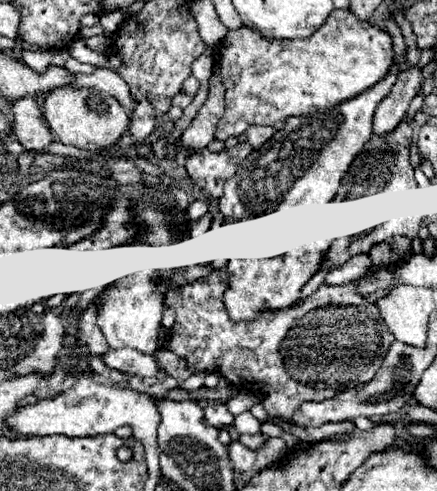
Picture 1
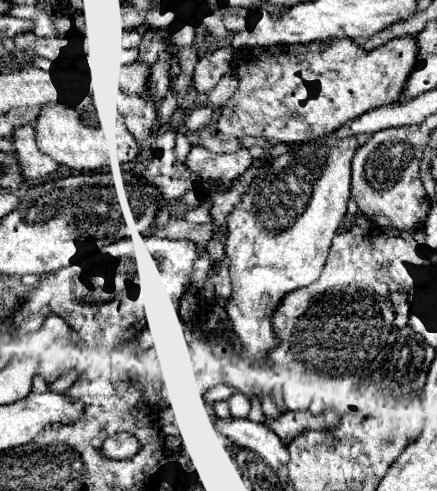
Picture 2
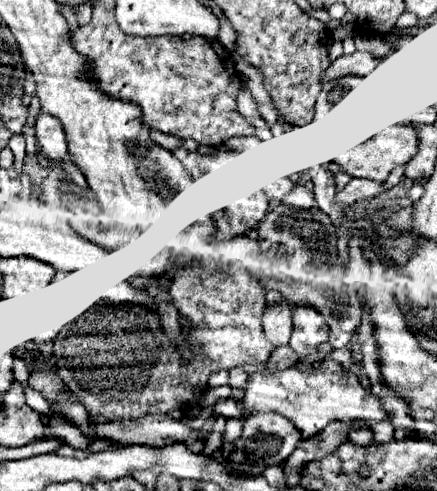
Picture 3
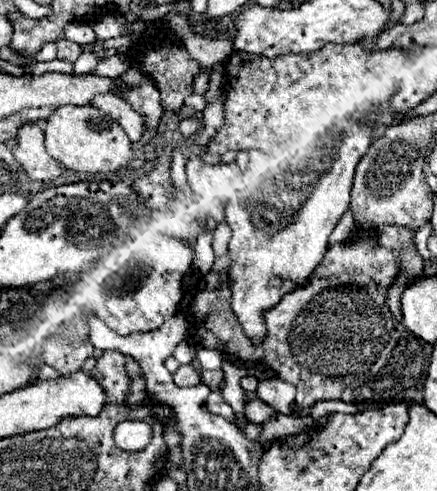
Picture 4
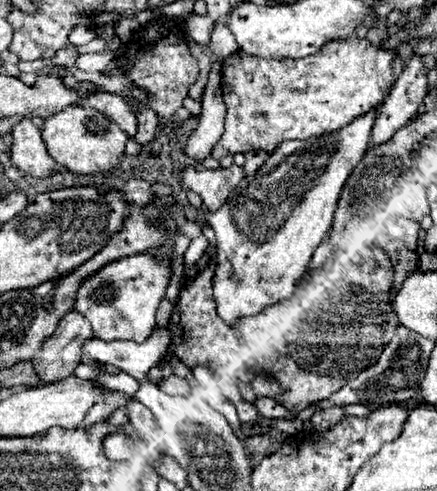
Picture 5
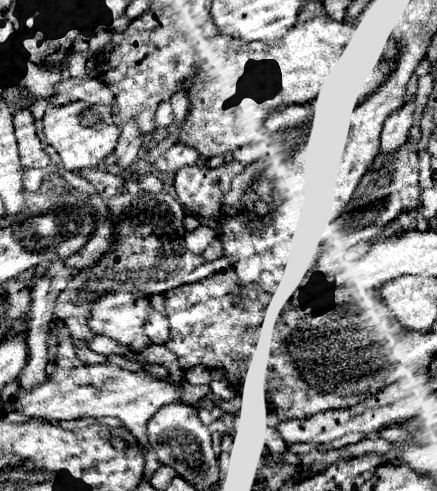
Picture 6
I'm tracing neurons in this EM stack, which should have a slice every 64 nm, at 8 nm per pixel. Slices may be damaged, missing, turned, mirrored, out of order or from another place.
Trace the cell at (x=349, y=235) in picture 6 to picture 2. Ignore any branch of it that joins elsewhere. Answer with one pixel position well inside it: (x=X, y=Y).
(x=384, y=176)

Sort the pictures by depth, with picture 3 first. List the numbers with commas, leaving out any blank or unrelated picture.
3, 6, 1, 5, 4, 2

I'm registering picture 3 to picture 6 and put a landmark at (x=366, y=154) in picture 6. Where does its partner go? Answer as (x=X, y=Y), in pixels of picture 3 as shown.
(x=78, y=147)

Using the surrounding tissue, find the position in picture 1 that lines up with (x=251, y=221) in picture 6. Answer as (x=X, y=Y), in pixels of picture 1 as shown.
(x=255, y=201)

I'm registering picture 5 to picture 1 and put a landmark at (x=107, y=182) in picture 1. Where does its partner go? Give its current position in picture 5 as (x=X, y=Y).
(x=103, y=201)

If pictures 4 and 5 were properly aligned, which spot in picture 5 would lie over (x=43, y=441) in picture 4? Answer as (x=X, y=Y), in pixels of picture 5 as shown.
(x=30, y=452)

